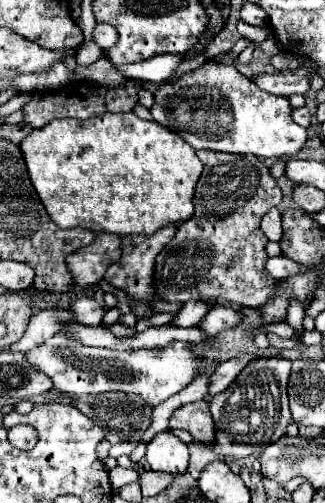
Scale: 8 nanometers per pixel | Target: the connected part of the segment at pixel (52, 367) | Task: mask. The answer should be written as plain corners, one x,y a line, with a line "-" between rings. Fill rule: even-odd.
61,333
47,339
42,347
28,351
26,359
42,369
54,381
54,387
64,393
92,395
122,391
140,395
148,405
160,405
170,395
184,389
196,377
196,371
202,365
202,359
198,359
186,343
170,343
166,349
158,351
116,353
112,349
88,349
84,345
76,345
76,341
68,341

